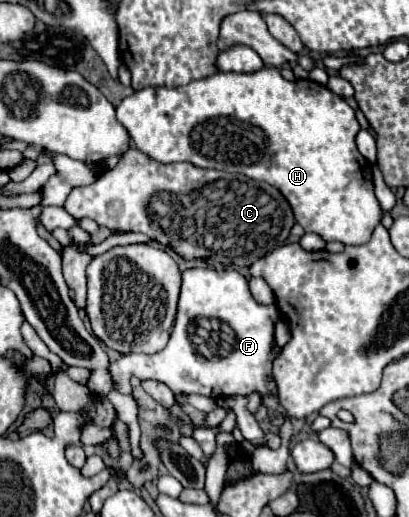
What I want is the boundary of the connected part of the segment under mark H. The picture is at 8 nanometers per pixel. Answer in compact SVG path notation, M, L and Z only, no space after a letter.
M262 68L254 74L218 72L178 88L148 86L136 90L122 100L116 116L136 148L156 162L190 162L200 168L238 172L276 186L290 202L296 222L306 232L320 234L326 242L366 244L372 228L382 218L382 208L374 196L370 164L360 156L354 142L360 132L356 114L344 98L310 78L288 82L280 76L278 68Z

